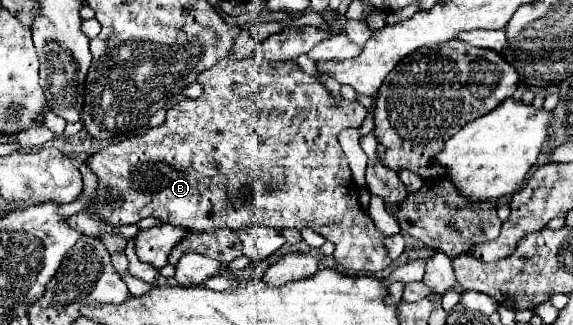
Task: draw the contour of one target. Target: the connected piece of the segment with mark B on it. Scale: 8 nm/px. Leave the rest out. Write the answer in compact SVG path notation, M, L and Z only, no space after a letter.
M224 56L218 60L218 64L214 64L212 68L204 70L198 78L198 82L204 86L204 94L196 100L186 98L184 102L172 106L166 112L166 122L158 128L150 128L146 134L142 136L134 136L128 138L120 144L112 144L102 148L100 152L92 154L88 164L92 168L92 172L98 176L98 184L100 188L96 190L96 198L92 202L98 202L96 206L96 214L102 220L108 220L112 224L136 224L142 218L154 216L164 224L172 224L184 230L196 230L196 232L214 232L218 228L228 228L228 230L242 230L246 226L266 226L266 228L274 228L274 230L286 230L286 228L294 228L294 230L302 230L302 228L310 228L314 232L318 232L320 236L324 236L326 240L330 240L336 250L334 250L334 258L338 264L342 264L346 270L354 270L354 272L380 272L384 268L388 268L392 264L392 258L388 256L388 250L384 246L384 240L388 238L384 232L380 232L374 222L368 218L366 210L360 206L358 200L358 186L352 178L350 166L346 162L346 156L342 156L342 148L338 144L338 134L344 128L358 128L362 124L362 120L368 114L368 108L364 108L360 102L350 102L346 98L340 96L340 104L336 104L336 98L332 96L332 92L320 84L316 78L310 78L296 62L262 62L256 70L252 70L252 60L234 60L230 56Z

